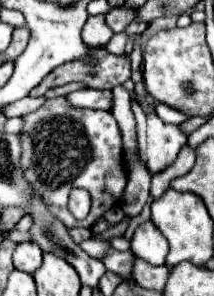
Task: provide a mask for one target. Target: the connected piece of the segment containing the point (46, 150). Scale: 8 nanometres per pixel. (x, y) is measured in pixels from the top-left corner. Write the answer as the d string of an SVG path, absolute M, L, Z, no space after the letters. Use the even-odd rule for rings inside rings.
M64 97L48 99L38 111L24 117L26 125L22 131L22 171L26 171L26 179L38 191L46 203L52 205L52 211L58 219L68 227L92 227L108 209L116 207L122 199L126 187L126 171L124 171L124 151L122 151L122 135L116 119L110 111L94 111L94 109L74 109ZM74 187L84 187L92 195L92 209L84 221L74 219L68 211L68 195Z

